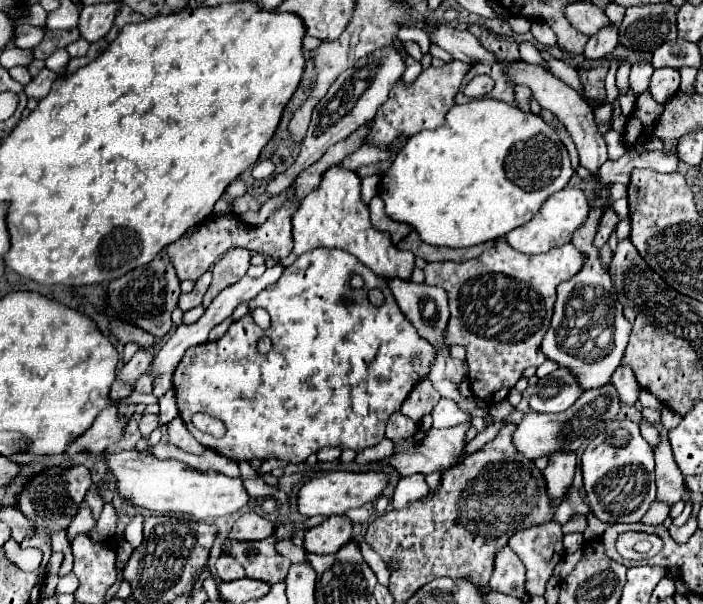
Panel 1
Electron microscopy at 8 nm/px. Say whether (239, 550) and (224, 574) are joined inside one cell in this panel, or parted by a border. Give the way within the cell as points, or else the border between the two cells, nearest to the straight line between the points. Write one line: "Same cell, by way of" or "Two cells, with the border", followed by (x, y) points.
Two cells, with the border (222, 555), (232, 557), (233, 559), (235, 559), (237, 563), (240, 563), (240, 566), (243, 567), (243, 569), (245, 570), (246, 576)

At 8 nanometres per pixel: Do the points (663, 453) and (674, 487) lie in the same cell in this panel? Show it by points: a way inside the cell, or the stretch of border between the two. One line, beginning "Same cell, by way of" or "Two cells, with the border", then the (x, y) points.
Same cell, by way of (670, 470)

